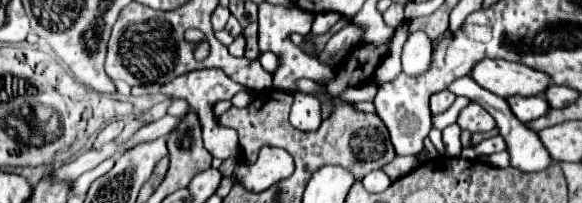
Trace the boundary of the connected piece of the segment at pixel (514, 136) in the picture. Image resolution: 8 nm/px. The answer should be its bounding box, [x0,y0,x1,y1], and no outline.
[450,76,552,172]

